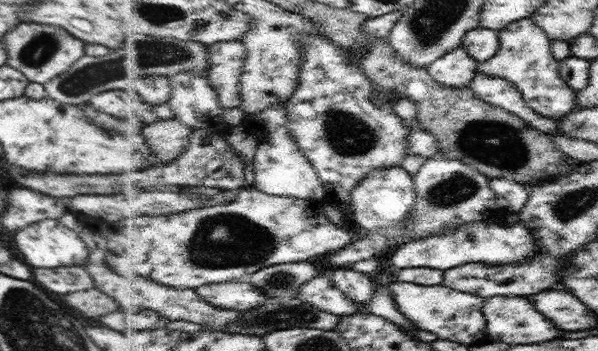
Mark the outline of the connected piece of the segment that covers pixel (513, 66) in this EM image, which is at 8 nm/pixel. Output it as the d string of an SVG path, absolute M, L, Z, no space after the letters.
M522 18L501 31L502 45L499 53L491 60L480 63L480 71L493 76L509 79L517 84L524 97L528 99L539 114L562 119L577 105L578 93L569 87L561 74L560 59L553 54L554 38L533 18Z

